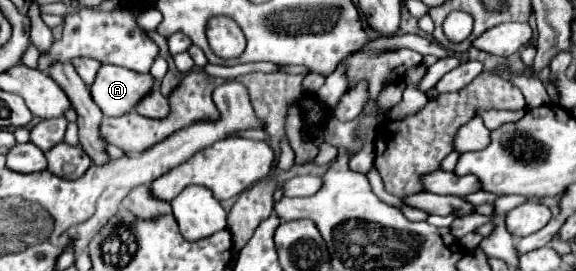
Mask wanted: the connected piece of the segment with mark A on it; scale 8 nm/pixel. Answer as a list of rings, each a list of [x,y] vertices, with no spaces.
[[[102,64],[90,88],[94,102],[104,116],[122,116],[154,88],[150,74],[138,74],[112,64]]]

